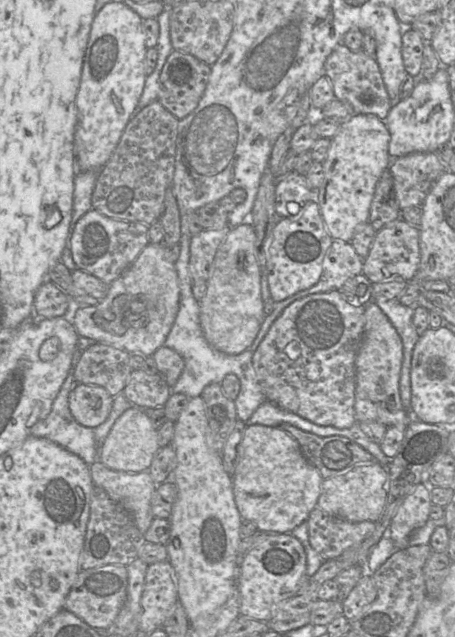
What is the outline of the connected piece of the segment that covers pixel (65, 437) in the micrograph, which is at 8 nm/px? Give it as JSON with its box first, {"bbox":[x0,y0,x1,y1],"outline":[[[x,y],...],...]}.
{"bbox":[31,369,100,466],"outline":[[[69,369],[48,416],[31,428],[31,435],[37,438],[45,438],[53,443],[67,449],[71,453],[79,456],[89,466],[98,460],[100,444],[96,441],[94,428],[80,425],[72,416],[69,410],[69,393],[76,384],[74,378],[75,369]]]}

